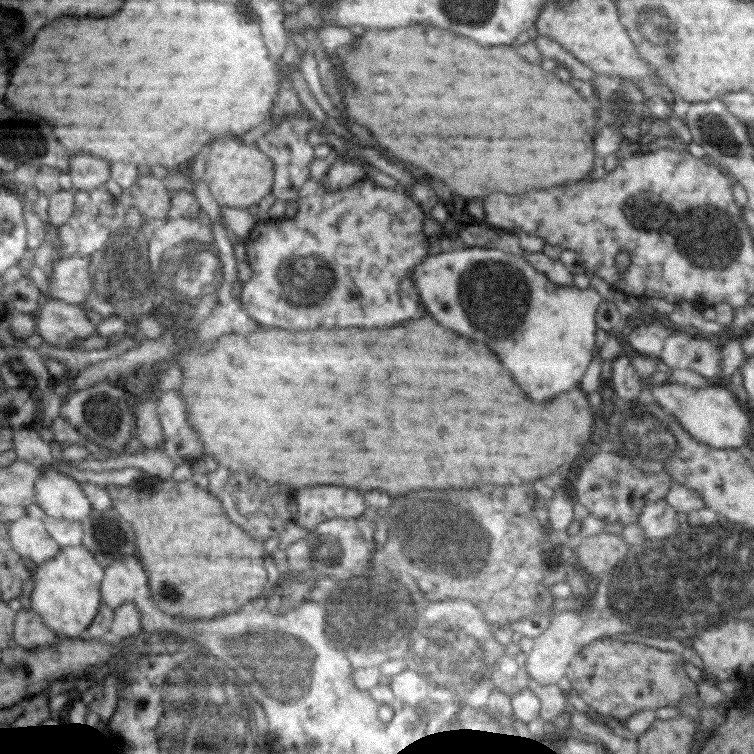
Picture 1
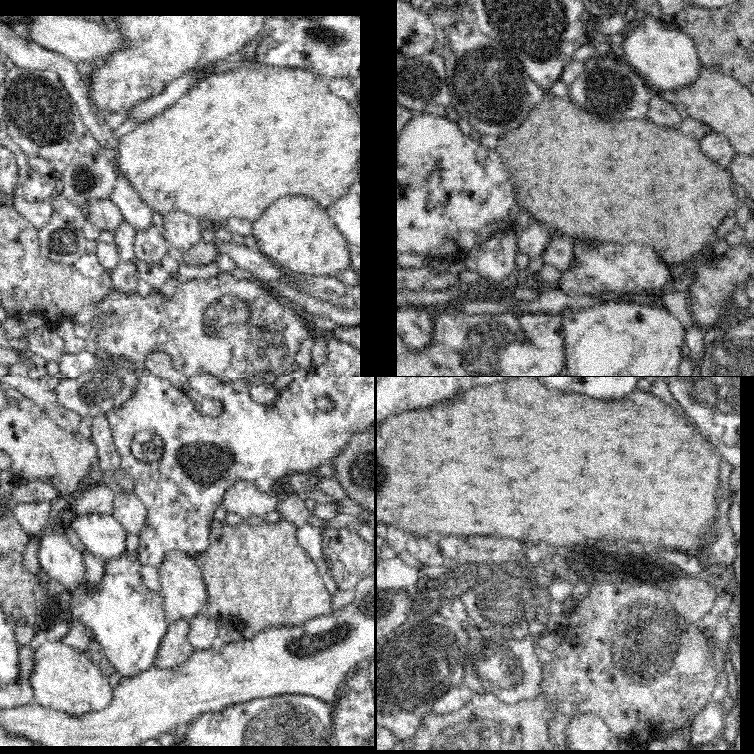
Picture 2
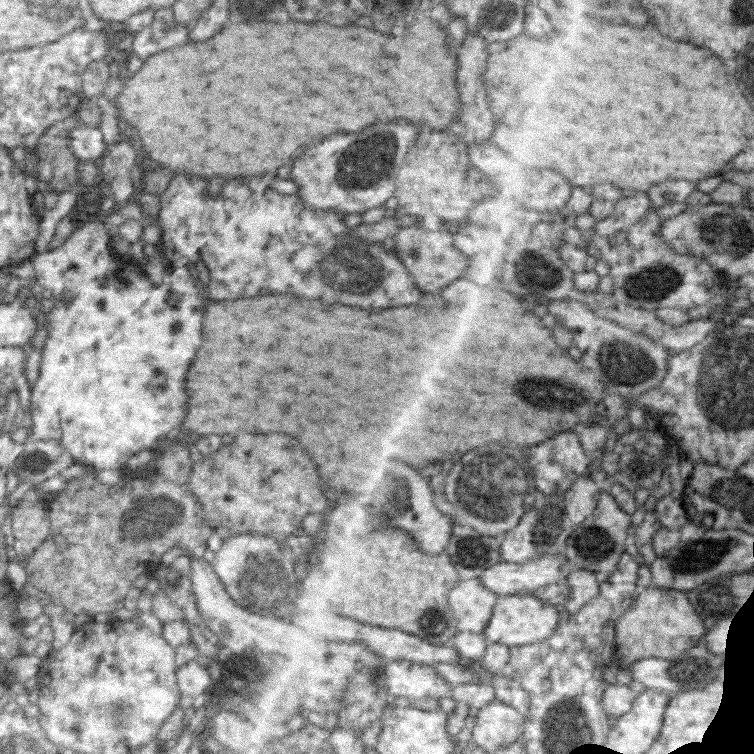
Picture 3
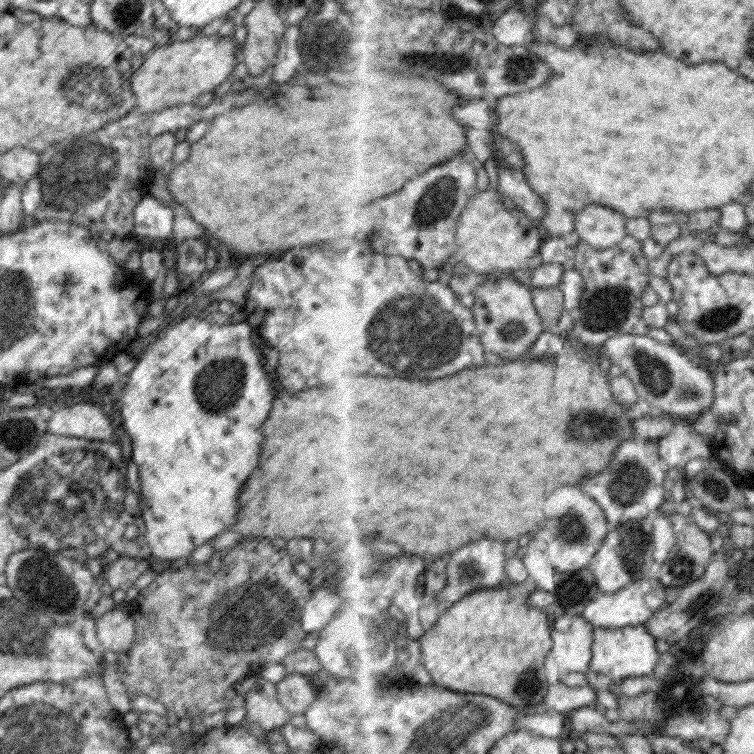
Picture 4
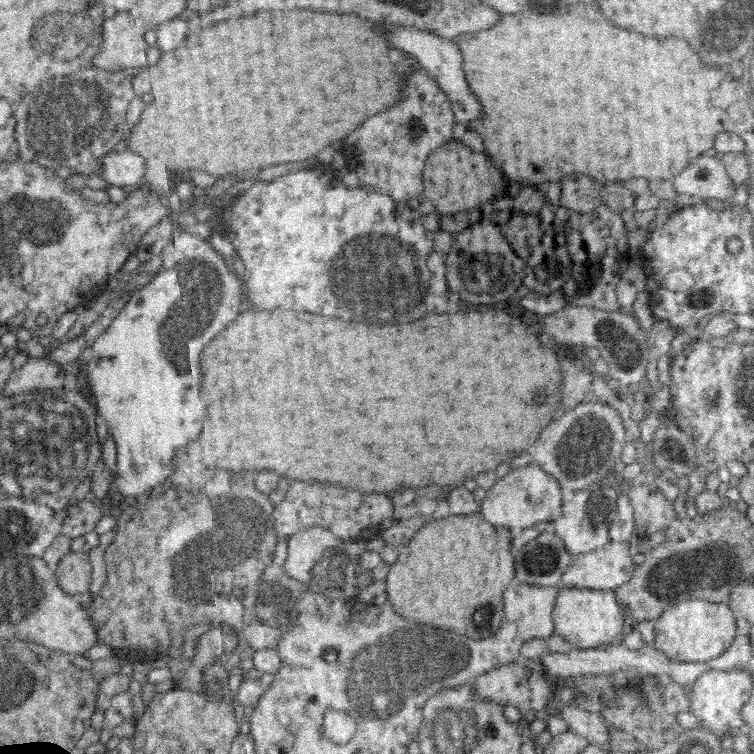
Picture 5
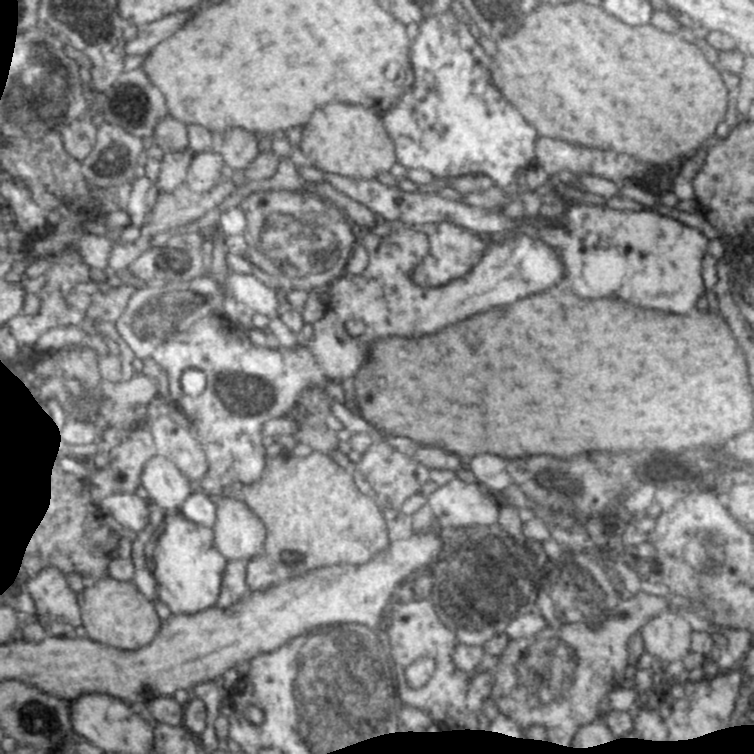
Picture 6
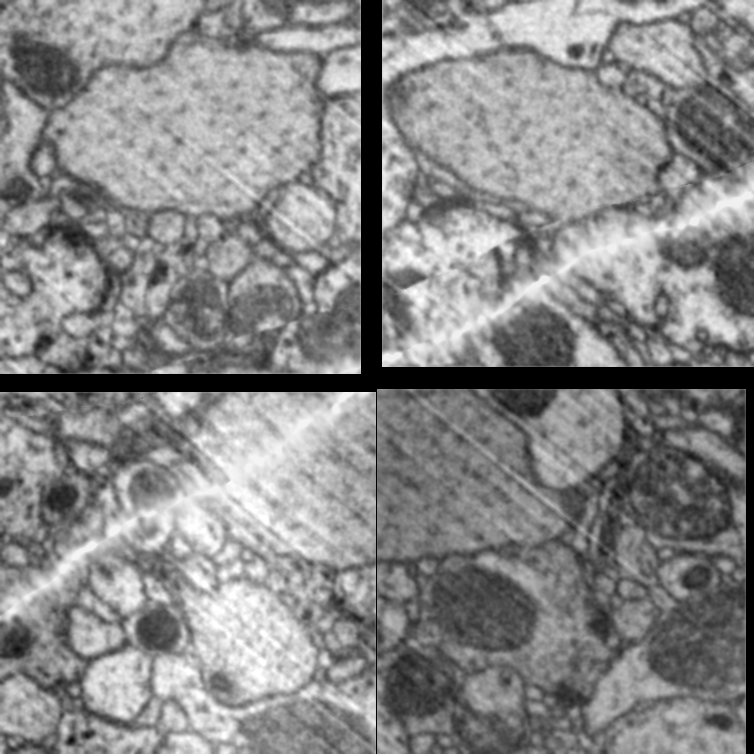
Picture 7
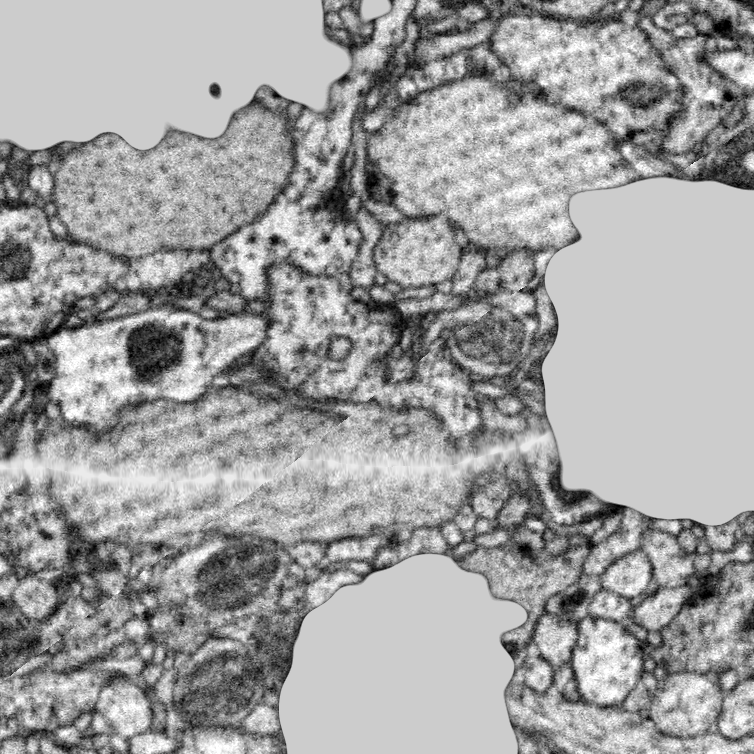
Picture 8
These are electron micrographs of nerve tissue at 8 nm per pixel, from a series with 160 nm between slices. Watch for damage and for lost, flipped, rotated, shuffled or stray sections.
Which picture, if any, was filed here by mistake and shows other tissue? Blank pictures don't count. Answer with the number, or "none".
none

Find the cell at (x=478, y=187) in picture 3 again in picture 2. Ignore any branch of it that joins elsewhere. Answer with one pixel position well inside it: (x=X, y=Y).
(x=296, y=233)

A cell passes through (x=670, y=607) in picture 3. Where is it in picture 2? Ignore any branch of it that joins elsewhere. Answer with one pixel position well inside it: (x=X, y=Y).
(x=62, y=678)

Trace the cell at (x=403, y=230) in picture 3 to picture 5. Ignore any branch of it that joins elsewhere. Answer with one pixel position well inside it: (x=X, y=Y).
(x=482, y=270)

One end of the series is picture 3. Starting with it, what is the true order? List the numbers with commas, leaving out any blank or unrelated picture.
3, 4, 5, 7, 1, 8, 6, 2

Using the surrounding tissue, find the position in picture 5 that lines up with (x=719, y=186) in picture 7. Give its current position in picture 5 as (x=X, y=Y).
(x=28, y=167)

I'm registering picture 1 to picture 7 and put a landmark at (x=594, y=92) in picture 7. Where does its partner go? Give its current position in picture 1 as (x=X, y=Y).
(x=506, y=66)

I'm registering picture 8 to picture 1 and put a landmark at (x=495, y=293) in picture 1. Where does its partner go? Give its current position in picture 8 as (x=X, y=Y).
(x=158, y=352)

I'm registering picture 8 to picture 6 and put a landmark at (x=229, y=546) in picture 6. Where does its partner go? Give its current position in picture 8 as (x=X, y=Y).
(x=569, y=635)

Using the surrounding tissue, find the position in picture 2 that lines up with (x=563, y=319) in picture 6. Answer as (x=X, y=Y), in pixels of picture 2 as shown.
(x=506, y=404)

